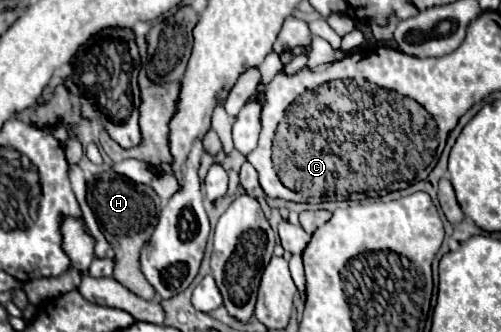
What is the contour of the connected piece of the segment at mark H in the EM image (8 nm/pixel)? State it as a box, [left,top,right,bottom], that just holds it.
[87,170,157,300]

